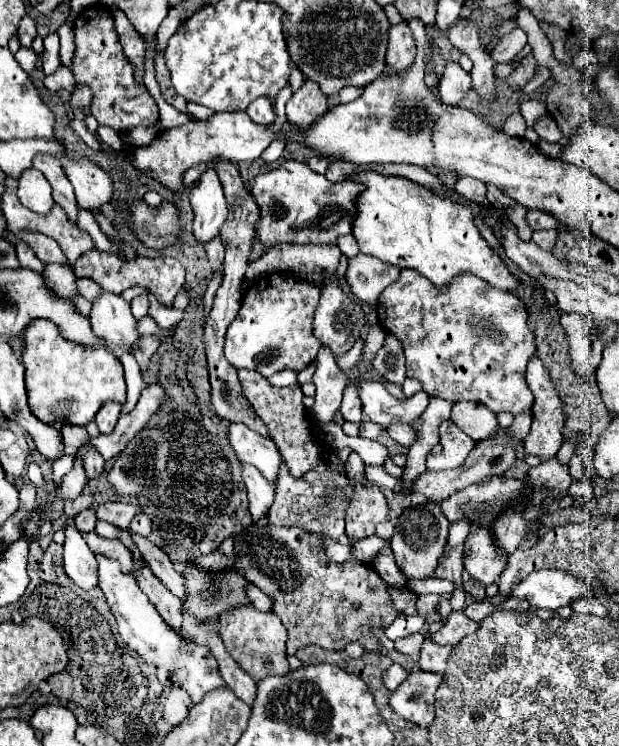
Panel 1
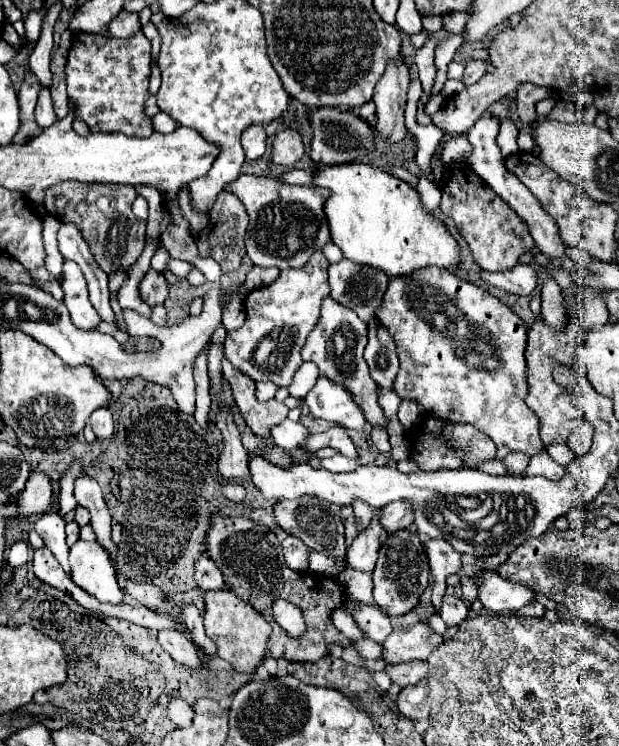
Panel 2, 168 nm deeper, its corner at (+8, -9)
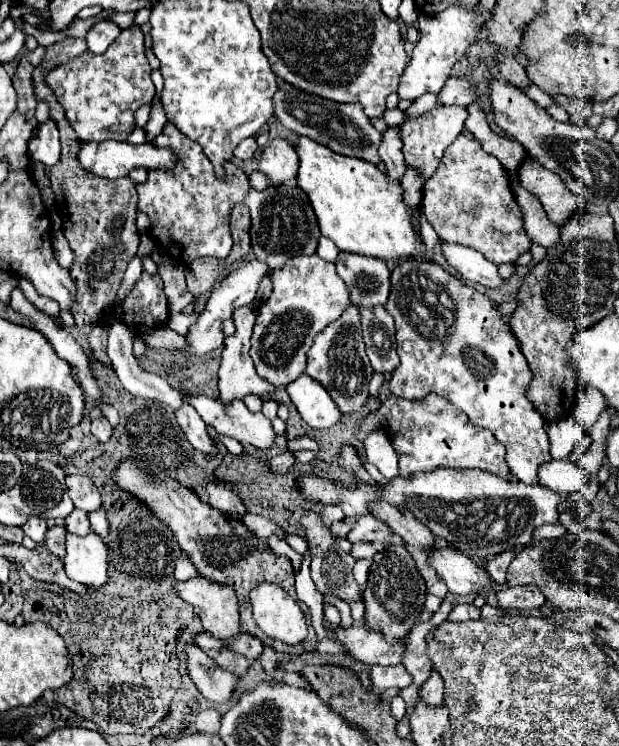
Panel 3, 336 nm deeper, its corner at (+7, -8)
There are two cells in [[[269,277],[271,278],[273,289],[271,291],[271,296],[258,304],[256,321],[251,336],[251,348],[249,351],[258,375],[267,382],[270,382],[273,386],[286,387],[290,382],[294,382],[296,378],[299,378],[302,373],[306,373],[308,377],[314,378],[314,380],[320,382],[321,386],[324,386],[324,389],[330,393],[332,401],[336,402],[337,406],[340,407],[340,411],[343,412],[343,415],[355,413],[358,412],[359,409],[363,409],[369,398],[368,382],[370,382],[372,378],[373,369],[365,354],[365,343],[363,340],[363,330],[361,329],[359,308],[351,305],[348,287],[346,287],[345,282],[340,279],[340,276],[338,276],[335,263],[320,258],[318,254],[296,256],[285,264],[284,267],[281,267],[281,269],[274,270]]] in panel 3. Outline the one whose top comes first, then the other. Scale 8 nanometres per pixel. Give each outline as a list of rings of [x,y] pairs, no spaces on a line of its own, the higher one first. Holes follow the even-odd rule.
[[[318,254],[296,256],[281,269],[274,270],[269,277],[273,289],[271,296],[258,304],[249,353],[261,378],[273,386],[286,387],[305,373],[308,349],[312,346],[316,334],[331,322],[335,322],[343,311],[351,306],[351,299],[348,287],[338,276],[335,263],[320,258]]]
[[[348,306],[335,322],[316,334],[308,349],[305,373],[324,386],[343,415],[363,409],[369,398],[368,382],[372,378],[373,369],[365,354],[361,316],[357,306]]]

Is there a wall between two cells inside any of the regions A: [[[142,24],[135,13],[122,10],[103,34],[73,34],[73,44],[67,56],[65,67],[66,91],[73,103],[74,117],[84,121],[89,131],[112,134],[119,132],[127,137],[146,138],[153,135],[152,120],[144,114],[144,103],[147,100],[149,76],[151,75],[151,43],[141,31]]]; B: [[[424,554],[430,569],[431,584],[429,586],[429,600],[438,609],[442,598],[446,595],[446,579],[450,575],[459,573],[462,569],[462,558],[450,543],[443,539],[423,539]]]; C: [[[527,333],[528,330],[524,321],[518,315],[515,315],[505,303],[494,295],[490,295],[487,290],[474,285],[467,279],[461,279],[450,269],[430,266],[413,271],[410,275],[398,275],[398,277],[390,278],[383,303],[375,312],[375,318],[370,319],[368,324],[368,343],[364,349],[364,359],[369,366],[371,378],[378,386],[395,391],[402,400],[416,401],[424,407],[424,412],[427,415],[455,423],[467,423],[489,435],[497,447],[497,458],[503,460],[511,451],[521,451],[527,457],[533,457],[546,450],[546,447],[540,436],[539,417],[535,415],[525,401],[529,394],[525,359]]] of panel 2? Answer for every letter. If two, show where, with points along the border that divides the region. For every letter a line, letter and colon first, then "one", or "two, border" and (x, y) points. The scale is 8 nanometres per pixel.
A: two, border (140, 30), (127, 38), (109, 38), (101, 35)
B: one
C: two, border (375, 318), (386, 327), (396, 346), (399, 365), (392, 382), (392, 389)

